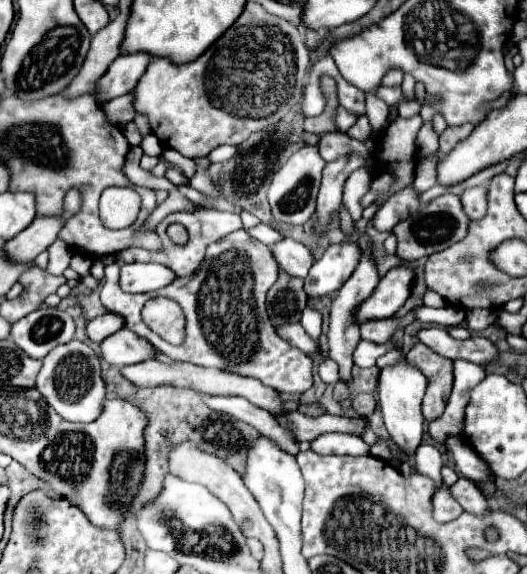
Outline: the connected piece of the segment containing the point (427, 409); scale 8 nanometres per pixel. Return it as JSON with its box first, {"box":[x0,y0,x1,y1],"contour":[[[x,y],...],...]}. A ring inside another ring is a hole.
{"box":[407,342,453,422],"contour":[[[421,342],[407,352],[407,362],[419,368],[427,378],[427,392],[422,402],[422,414],[427,422],[437,420],[447,404],[453,388],[453,362],[439,358],[431,348]]]}

